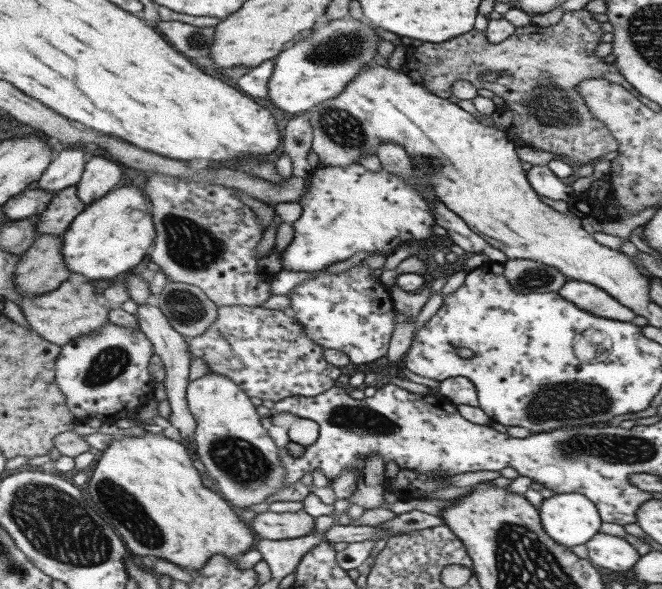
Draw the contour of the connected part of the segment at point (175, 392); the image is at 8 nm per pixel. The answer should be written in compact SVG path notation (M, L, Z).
M154 302L138 304L138 311L135 316L139 322L139 328L148 336L148 340L152 342L155 354L158 354L164 362L166 376L163 383L168 394L168 402L172 408L169 422L173 427L178 428L182 439L194 437L197 425L194 421L194 416L190 413L186 392L189 384L188 375L190 375L192 356L188 352L188 344L186 344L185 337L170 326L166 315Z

